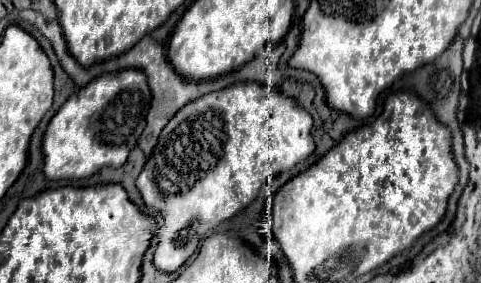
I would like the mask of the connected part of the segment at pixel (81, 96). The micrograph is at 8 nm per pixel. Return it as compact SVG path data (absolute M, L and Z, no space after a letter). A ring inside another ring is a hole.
M139 69L105 73L77 89L49 121L43 135L43 173L47 179L85 179L101 167L121 167L137 145L151 101L147 77Z

